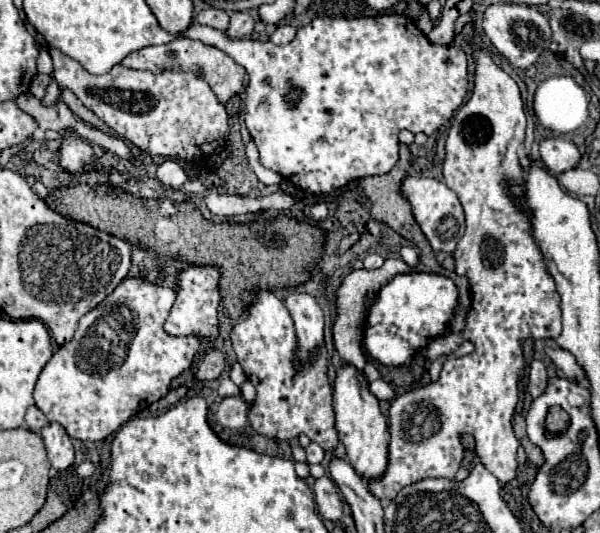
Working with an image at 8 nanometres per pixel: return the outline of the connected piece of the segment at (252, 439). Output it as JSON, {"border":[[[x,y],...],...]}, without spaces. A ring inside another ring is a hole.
{"border":[[[212,410],[208,414],[208,424],[210,428],[216,432],[216,436],[226,442],[226,444],[232,444],[232,446],[244,446],[244,448],[250,448],[254,452],[260,452],[260,454],[268,454],[268,456],[276,456],[278,454],[278,446],[274,440],[258,434],[252,430],[250,424],[246,424],[244,428],[240,430],[230,430],[230,428],[224,428],[220,426],[218,422],[212,424]]]}

